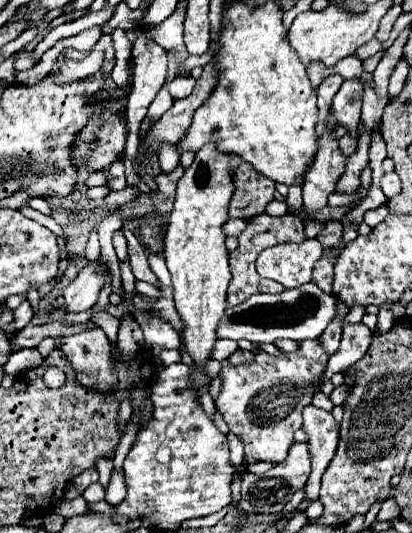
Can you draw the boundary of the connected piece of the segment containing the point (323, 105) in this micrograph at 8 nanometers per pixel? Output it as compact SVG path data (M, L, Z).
M330 75L318 87L318 125L316 125L318 137L322 137L322 133L326 129L326 117L328 117L328 111L330 111L330 103L332 103L332 97L336 95L336 91L340 89L342 81L344 79L340 75Z

